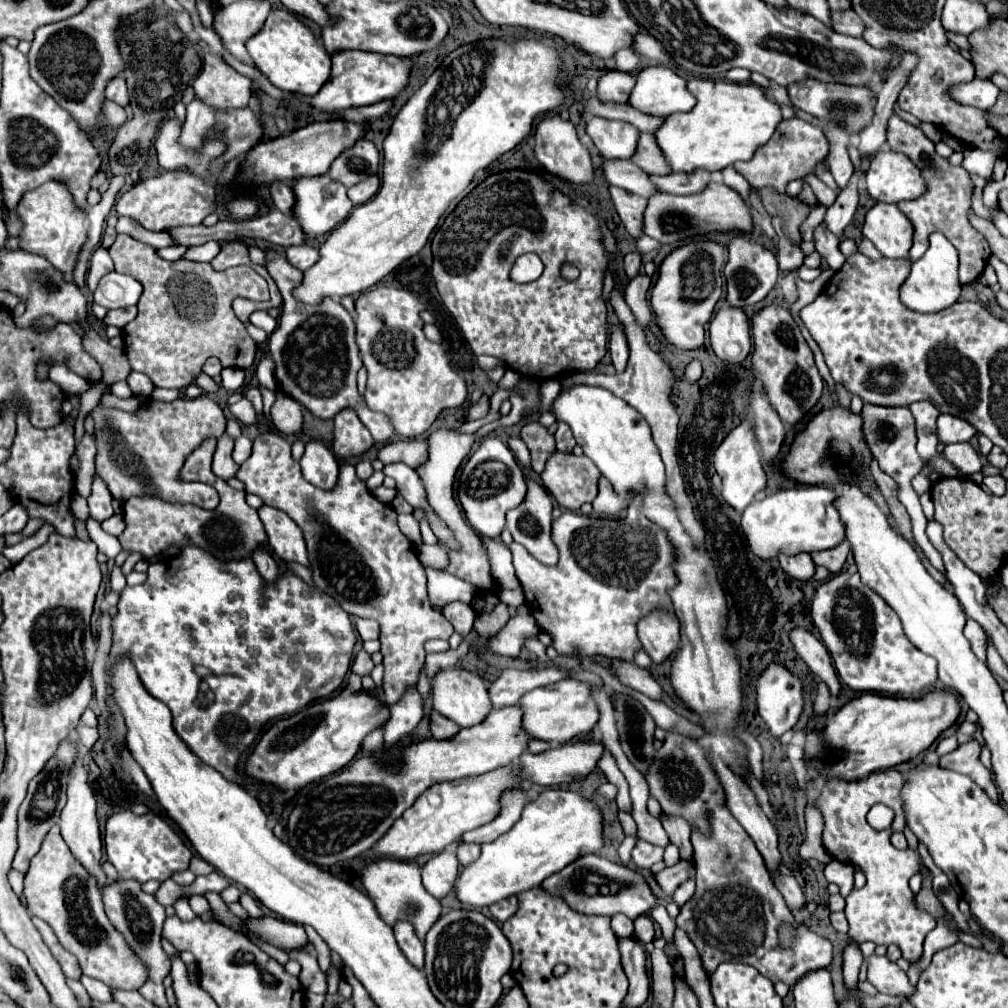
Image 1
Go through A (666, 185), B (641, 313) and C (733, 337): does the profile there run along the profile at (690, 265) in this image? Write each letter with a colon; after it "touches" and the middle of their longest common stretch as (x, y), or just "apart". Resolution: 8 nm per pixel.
A: apart
B: touches (649, 306)
C: touches (712, 316)

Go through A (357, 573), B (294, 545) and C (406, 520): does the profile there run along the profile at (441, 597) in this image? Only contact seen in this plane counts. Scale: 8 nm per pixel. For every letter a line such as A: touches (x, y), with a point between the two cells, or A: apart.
A: touches (427, 590)
B: apart
C: apart

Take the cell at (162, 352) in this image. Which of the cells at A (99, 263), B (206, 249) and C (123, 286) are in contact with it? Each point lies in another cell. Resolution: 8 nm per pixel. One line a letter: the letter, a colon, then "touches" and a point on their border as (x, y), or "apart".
A: touches (112, 259)
B: touches (196, 261)
C: touches (136, 279)

